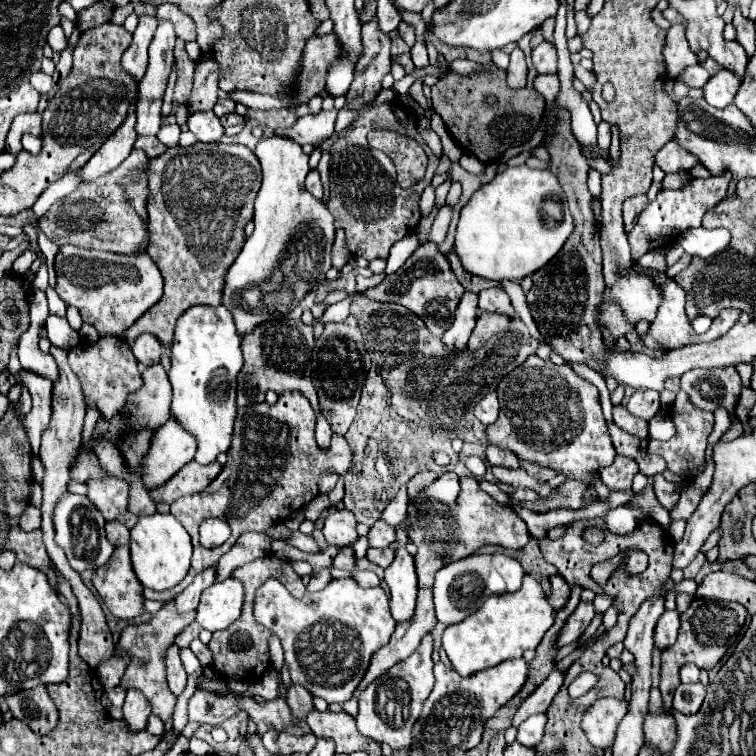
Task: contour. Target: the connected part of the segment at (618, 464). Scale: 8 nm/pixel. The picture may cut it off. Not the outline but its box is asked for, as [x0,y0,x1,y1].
[599,456,637,490]

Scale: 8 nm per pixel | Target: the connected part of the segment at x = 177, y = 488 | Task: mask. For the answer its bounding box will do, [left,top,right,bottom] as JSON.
[151,462,221,504]

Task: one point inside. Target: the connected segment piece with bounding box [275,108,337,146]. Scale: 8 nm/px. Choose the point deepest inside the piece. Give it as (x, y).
(316, 128)

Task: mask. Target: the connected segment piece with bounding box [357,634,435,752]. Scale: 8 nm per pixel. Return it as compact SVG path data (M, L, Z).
M427 634L423 636L419 648L409 658L395 664L385 676L379 676L375 682L367 686L365 692L359 694L357 730L363 736L379 744L389 744L395 752L411 746L413 742L411 728L419 720L423 704L435 686L431 654L433 654L433 636Z

